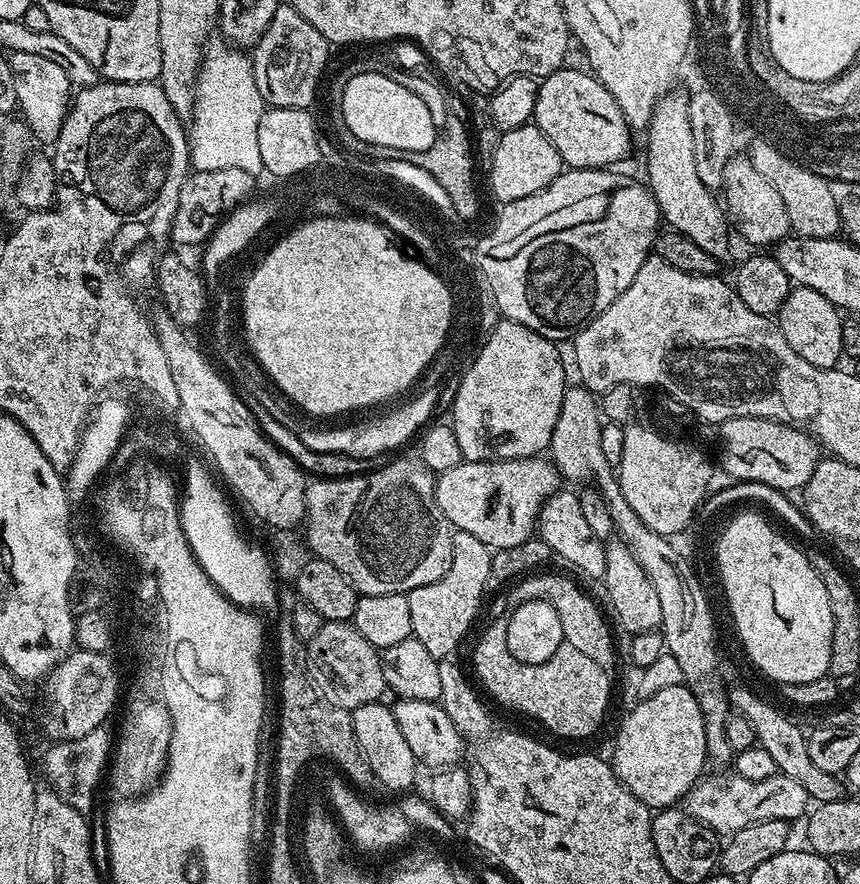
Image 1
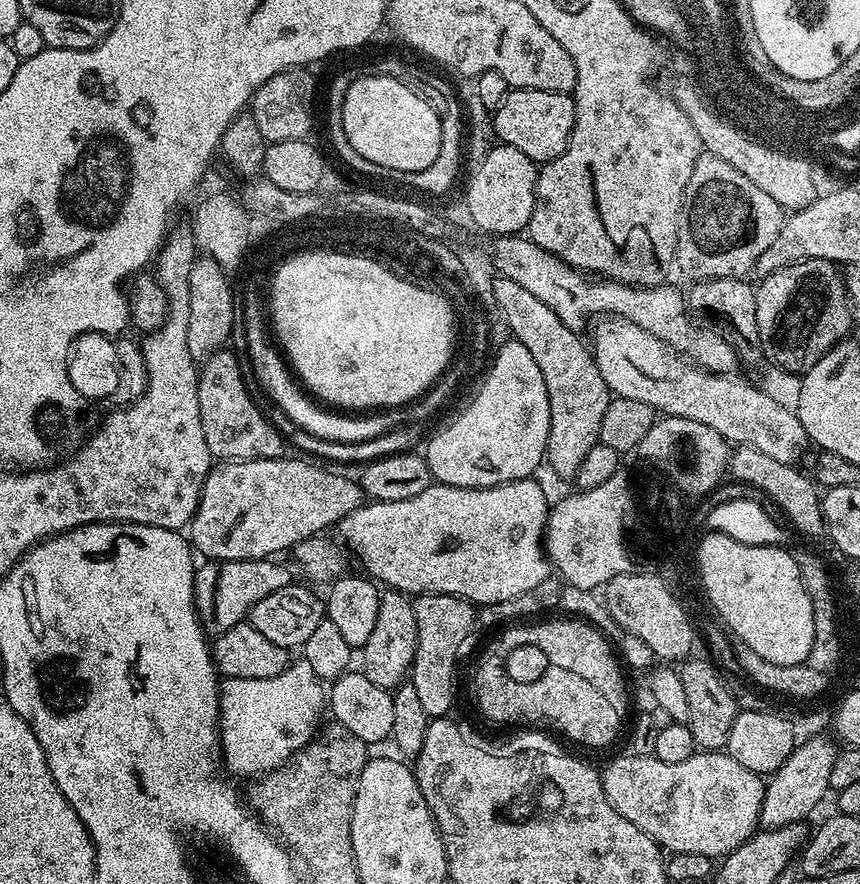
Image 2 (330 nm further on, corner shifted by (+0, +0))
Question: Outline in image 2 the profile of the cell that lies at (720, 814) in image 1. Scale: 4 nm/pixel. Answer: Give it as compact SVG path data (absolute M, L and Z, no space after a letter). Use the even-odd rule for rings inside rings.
M697 750L686 762L662 762L655 755L616 756L600 772L600 781L608 800L634 826L638 826L669 853L689 852L723 858L742 846L757 831L762 810L762 798L766 787L765 777L754 770L746 770L734 762L724 750Z

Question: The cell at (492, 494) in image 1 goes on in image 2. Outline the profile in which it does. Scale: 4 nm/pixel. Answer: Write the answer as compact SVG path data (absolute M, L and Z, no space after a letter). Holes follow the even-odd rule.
M304 458L288 459L234 460L213 467L200 491L200 501L190 525L190 543L199 555L201 552L209 561L267 560L280 554L276 552L295 549L304 540L319 537L323 528L337 525L339 520L351 516L352 511L360 507L362 493L353 477L351 480L348 476L327 472L324 469L327 467Z

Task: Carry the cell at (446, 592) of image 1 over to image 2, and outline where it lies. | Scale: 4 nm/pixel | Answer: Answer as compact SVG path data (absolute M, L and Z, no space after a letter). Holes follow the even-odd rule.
M426 592L422 596L412 600L414 606L414 618L418 618L418 646L414 654L412 671L410 673L410 683L418 693L418 699L426 709L426 714L430 718L444 718L449 715L452 703L456 700L456 667L460 664L460 659L469 655L466 650L467 643L477 645L478 636L478 612L468 601L451 596L450 594L434 594Z

